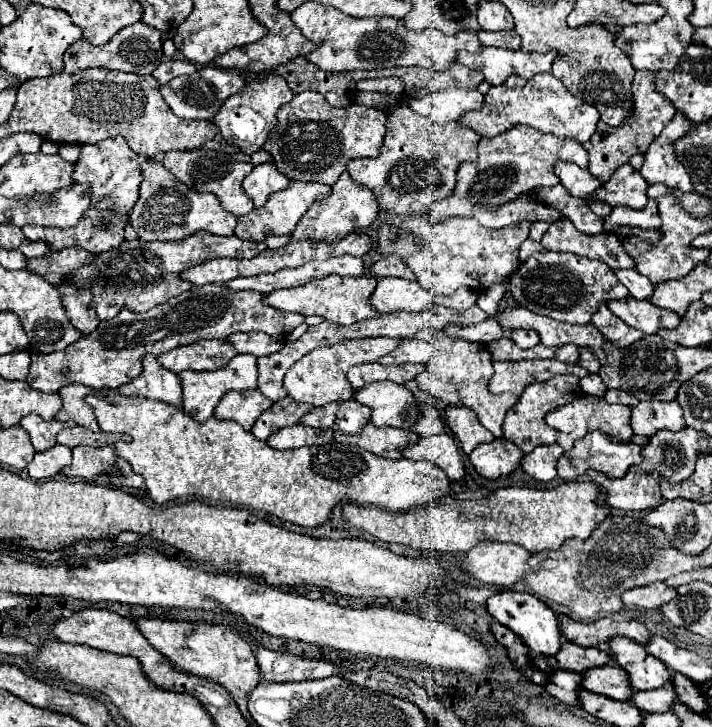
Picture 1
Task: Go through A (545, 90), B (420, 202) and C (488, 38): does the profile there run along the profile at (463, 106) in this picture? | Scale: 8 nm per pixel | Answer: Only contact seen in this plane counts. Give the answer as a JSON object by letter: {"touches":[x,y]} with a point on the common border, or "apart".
{"A":{"touches":[473,109]},"B":{"touches":[430,117]},"C":"apart"}

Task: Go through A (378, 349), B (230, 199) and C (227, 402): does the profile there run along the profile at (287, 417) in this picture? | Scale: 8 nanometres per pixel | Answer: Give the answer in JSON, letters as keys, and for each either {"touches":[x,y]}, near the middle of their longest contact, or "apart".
{"A":{"touches":[300,401]},"B":"apart","C":{"touches":[260,415]}}

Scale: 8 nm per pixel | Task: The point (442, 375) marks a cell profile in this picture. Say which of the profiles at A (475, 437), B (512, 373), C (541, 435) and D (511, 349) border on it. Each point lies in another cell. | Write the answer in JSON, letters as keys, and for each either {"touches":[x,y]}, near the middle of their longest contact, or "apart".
{"A":{"touches":[475,415]},"B":{"touches":[498,393]},"C":{"touches":[505,416]},"D":{"touches":[489,352]}}

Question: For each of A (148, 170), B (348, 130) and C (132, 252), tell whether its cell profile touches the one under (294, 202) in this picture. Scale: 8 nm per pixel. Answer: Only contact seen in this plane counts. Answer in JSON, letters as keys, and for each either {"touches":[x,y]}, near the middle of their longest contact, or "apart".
{"A":{"touches":[235,226]},"B":{"touches":[312,181]},"C":{"touches":[247,239]}}

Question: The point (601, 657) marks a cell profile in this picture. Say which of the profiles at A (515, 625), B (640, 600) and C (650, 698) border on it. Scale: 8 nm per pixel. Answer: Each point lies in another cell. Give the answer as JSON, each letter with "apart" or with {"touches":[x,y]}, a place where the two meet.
{"A":{"touches":[557,650]},"B":"apart","C":"apart"}

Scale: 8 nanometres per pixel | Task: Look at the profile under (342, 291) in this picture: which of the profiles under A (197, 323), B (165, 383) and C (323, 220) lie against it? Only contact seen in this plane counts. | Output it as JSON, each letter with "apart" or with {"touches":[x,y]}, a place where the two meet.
{"A":{"touches":[281,309]},"B":"apart","C":"apart"}

